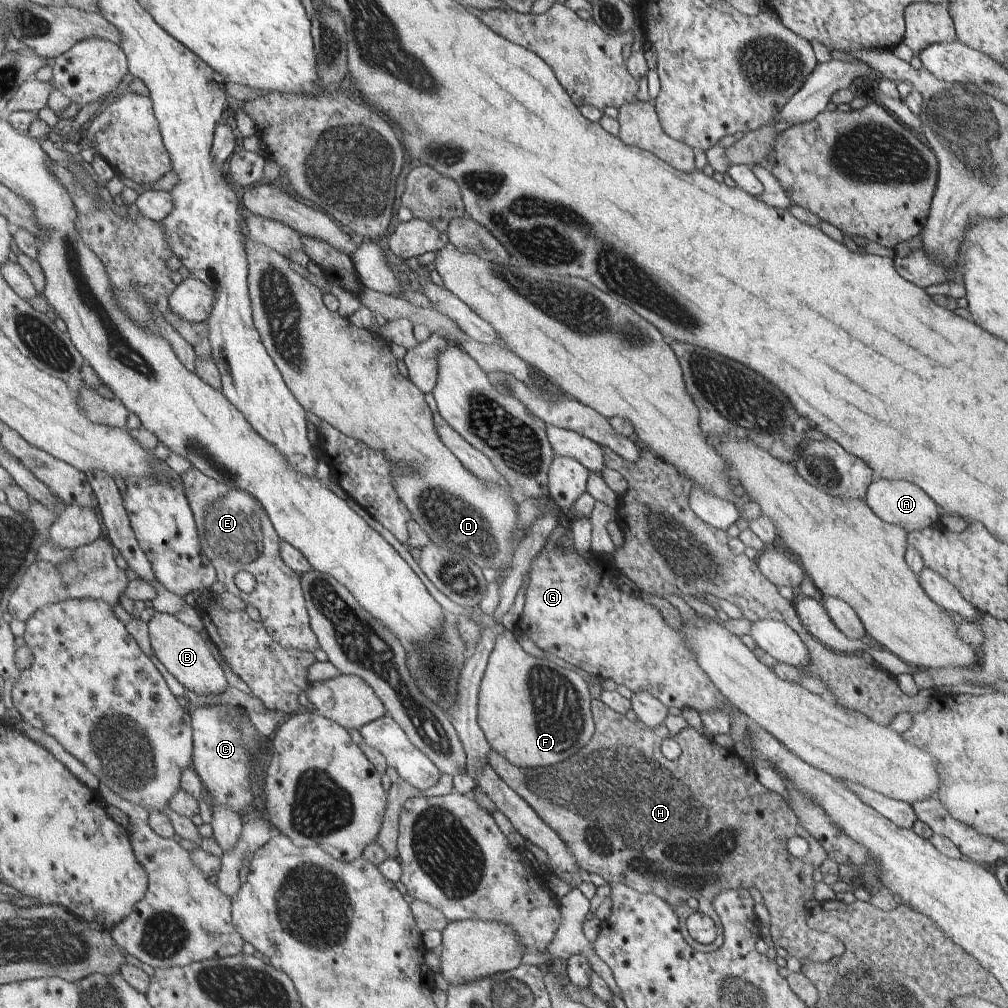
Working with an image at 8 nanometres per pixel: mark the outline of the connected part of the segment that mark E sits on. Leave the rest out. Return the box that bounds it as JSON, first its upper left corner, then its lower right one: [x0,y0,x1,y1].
[180,468,320,652]

